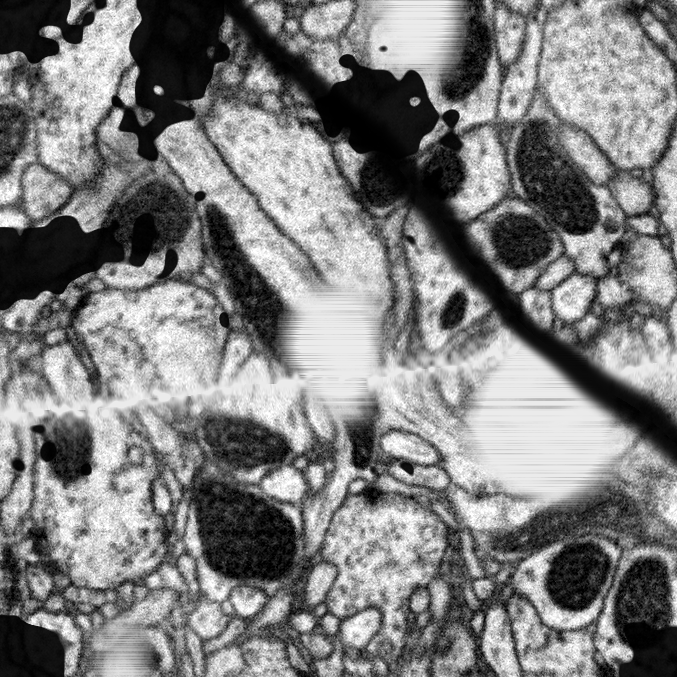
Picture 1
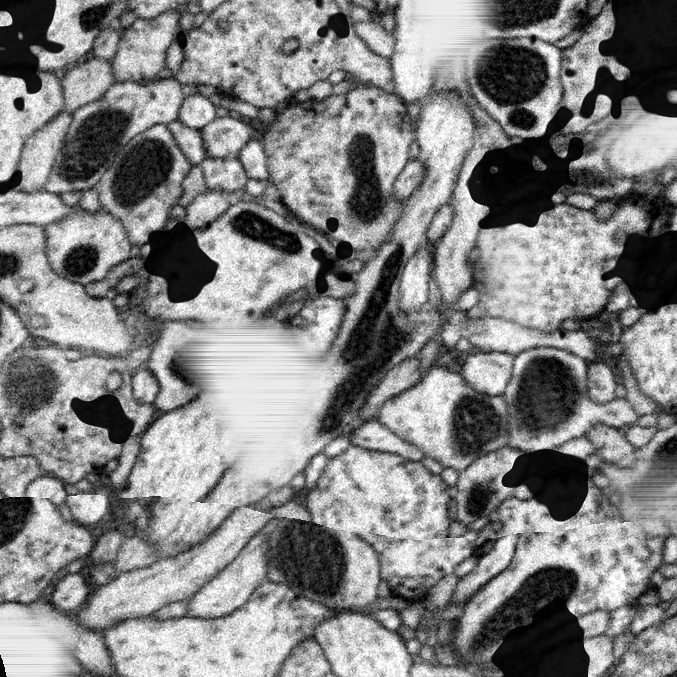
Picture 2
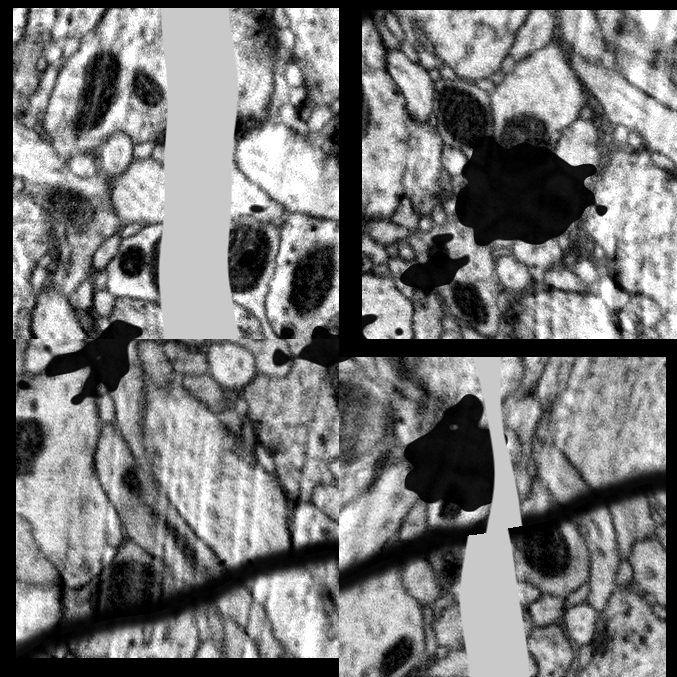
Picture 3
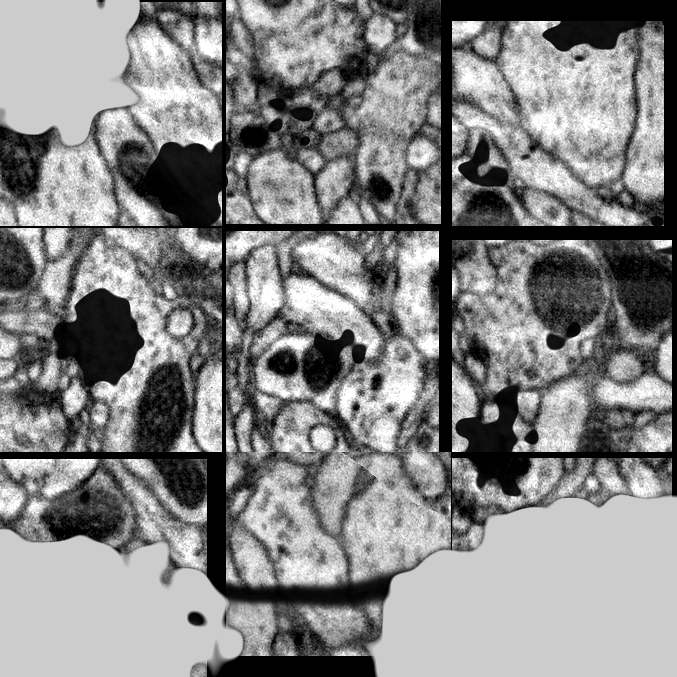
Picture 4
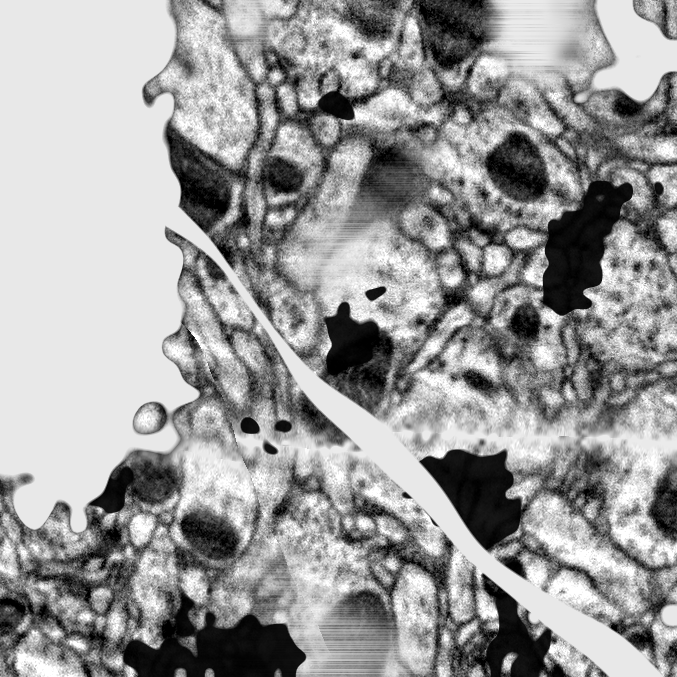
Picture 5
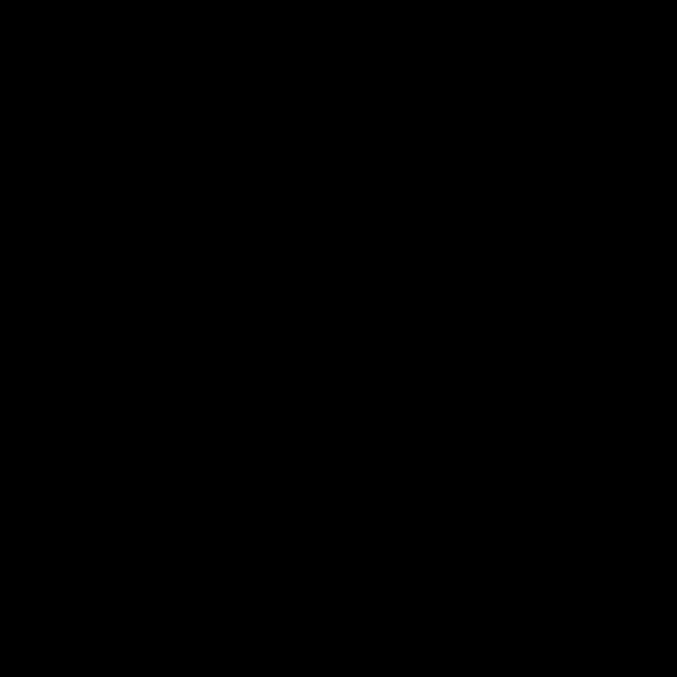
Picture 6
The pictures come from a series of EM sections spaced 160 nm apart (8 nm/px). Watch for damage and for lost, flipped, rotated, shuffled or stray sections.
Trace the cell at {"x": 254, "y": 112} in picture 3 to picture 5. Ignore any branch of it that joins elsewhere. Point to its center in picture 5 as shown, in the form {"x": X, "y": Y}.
{"x": 462, "y": 396}

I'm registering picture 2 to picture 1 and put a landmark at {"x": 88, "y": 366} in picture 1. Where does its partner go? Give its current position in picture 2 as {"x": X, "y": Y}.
{"x": 455, "y": 569}

